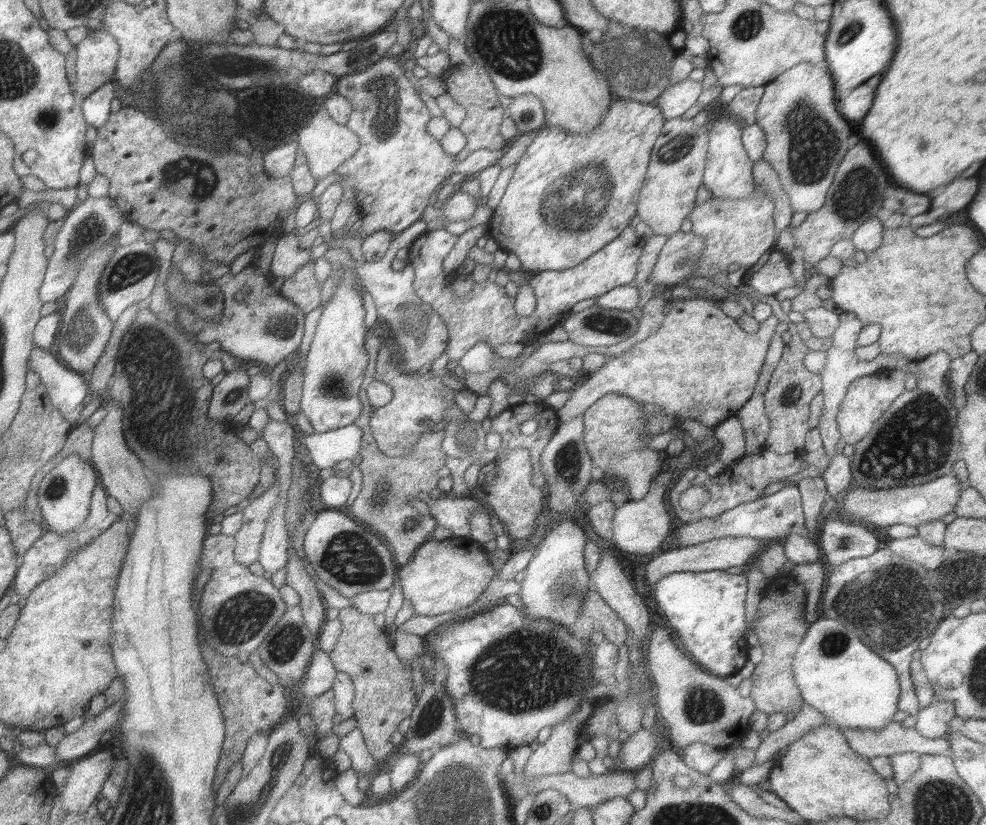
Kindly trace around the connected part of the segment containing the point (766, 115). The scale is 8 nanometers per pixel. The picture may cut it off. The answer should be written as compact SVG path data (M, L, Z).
M801 62L783 74L779 74L773 82L765 86L765 94L757 106L757 126L767 136L767 146L763 152L763 160L771 164L771 168L779 176L779 184L787 194L787 202L795 212L813 214L823 208L829 188L833 184L835 172L847 154L847 140L851 136L851 128L847 120L837 110L837 96L835 96L835 82L831 70L825 64L807 64Z

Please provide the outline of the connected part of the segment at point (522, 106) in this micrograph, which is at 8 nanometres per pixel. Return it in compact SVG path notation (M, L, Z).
M519 96L509 104L509 118L513 118L519 136L537 132L545 126L545 110L537 96Z

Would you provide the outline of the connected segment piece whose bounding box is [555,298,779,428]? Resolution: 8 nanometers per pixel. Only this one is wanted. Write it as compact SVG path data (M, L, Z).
M715 298L669 300L667 304L669 314L663 316L661 328L655 334L637 342L625 354L607 358L597 372L589 374L587 382L571 390L571 398L555 412L559 422L583 414L605 394L621 394L639 404L657 406L673 420L673 426L695 420L701 426L717 428L719 422L735 416L747 404L757 386L779 320L771 316L755 334L747 334L737 326L737 320L719 310Z

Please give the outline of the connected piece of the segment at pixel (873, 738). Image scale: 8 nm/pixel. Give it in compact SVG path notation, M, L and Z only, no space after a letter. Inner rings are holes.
M891 722L883 730L841 730L849 746L869 760L891 758L893 754L917 752L933 756L949 756L951 742L941 738L925 738L915 728L903 728L901 722Z

